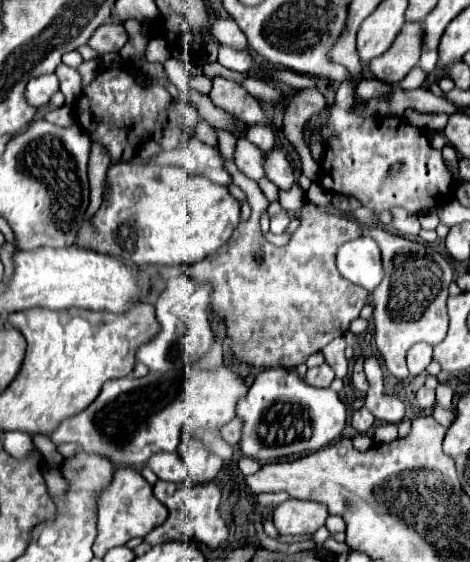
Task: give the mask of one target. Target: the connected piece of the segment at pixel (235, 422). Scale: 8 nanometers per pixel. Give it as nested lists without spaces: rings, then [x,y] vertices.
[[[232,419],[228,425],[224,425],[222,437],[226,441],[238,441],[242,437],[242,429],[240,427],[242,427],[242,421],[240,419]]]

